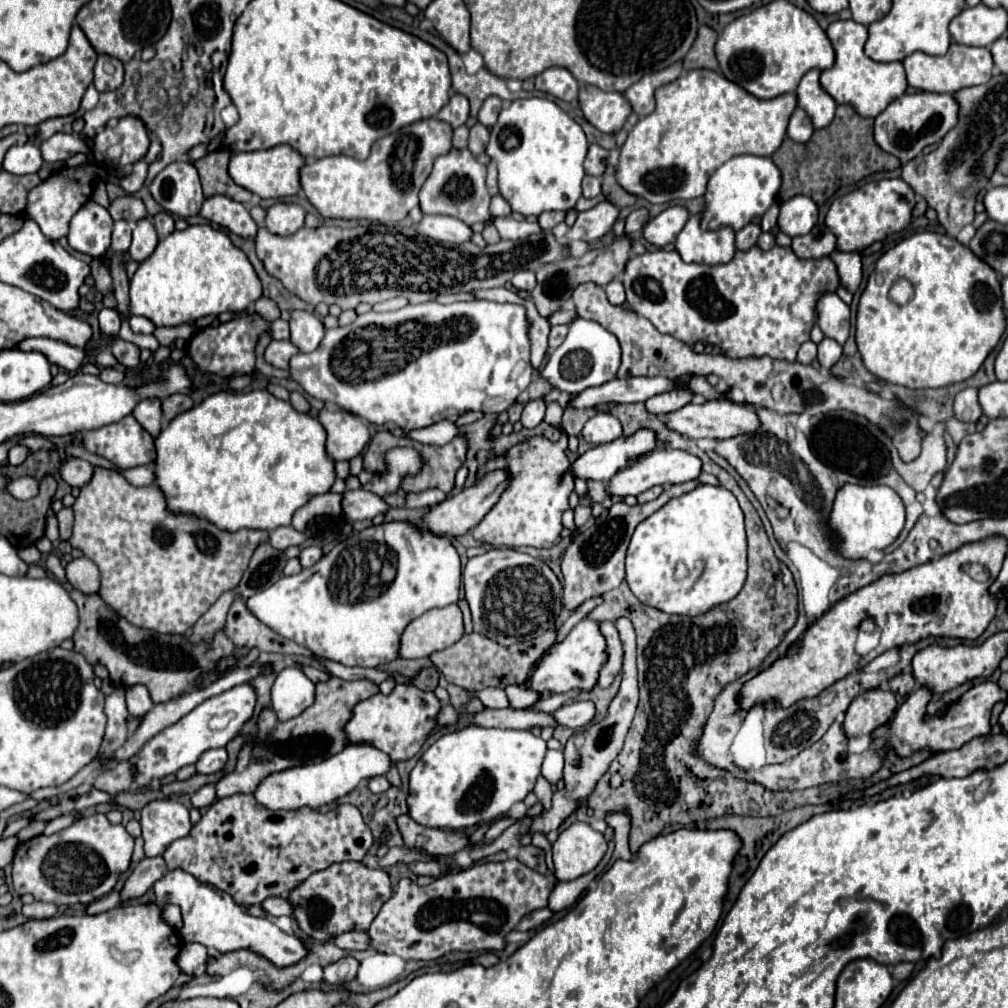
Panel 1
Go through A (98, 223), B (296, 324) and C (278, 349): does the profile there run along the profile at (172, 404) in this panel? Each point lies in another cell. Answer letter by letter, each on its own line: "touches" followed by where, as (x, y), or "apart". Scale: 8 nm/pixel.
A: apart
B: apart
C: apart

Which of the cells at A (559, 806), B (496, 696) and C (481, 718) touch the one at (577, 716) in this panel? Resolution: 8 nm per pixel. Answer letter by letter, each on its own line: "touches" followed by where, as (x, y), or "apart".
A: touches (583, 727)
B: apart
C: touches (554, 719)

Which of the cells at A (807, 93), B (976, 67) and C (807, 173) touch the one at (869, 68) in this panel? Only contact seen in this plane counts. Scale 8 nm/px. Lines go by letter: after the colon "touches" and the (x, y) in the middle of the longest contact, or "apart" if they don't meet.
A: touches (826, 91)
B: touches (905, 73)
C: touches (855, 111)

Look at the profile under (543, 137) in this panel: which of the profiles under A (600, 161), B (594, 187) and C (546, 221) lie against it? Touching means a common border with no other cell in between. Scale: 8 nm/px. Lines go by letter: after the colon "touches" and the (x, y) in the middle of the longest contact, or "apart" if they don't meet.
A: touches (584, 159)
B: touches (581, 184)
C: touches (550, 211)

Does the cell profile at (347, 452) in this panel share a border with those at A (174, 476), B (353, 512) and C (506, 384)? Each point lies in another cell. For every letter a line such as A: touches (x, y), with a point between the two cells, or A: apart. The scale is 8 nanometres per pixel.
A: touches (325, 438)
B: apart
C: touches (353, 414)

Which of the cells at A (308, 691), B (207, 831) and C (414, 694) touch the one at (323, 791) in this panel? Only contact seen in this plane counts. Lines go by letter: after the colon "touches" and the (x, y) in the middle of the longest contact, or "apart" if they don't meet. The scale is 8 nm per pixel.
A: apart
B: touches (280, 809)
C: touches (376, 748)

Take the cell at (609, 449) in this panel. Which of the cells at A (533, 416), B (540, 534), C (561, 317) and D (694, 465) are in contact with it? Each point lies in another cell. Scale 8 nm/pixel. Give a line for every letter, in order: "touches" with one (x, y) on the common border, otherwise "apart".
A: apart
B: touches (570, 469)
C: apart
D: touches (635, 460)

